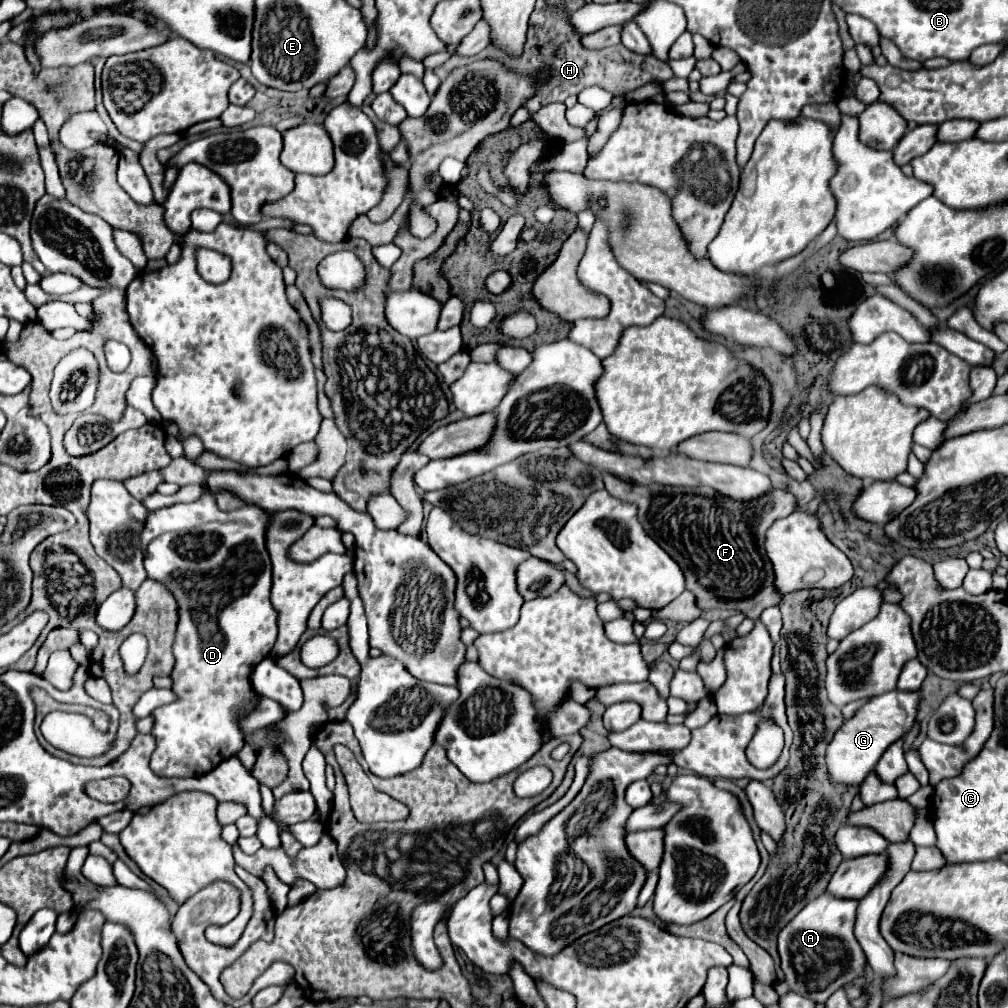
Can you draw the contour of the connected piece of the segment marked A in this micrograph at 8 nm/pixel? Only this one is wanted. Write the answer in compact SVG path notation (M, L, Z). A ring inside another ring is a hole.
M820 894L816 900L810 900L794 918L780 930L778 934L778 954L780 954L780 968L784 972L784 980L788 988L800 996L806 996L814 1002L826 1002L838 988L850 984L854 978L862 974L864 966L864 952L854 938L854 916L856 916L856 900L842 900L830 894Z

